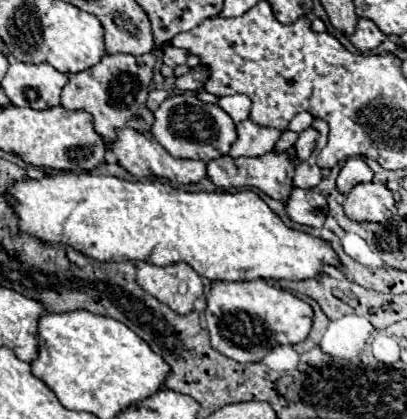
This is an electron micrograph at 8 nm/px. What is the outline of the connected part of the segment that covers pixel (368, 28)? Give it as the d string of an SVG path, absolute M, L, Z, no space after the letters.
M358 20L358 28L356 32L350 36L350 42L354 48L358 48L360 52L370 52L376 46L380 46L386 40L386 36L376 28L376 24L372 24L372 20Z

